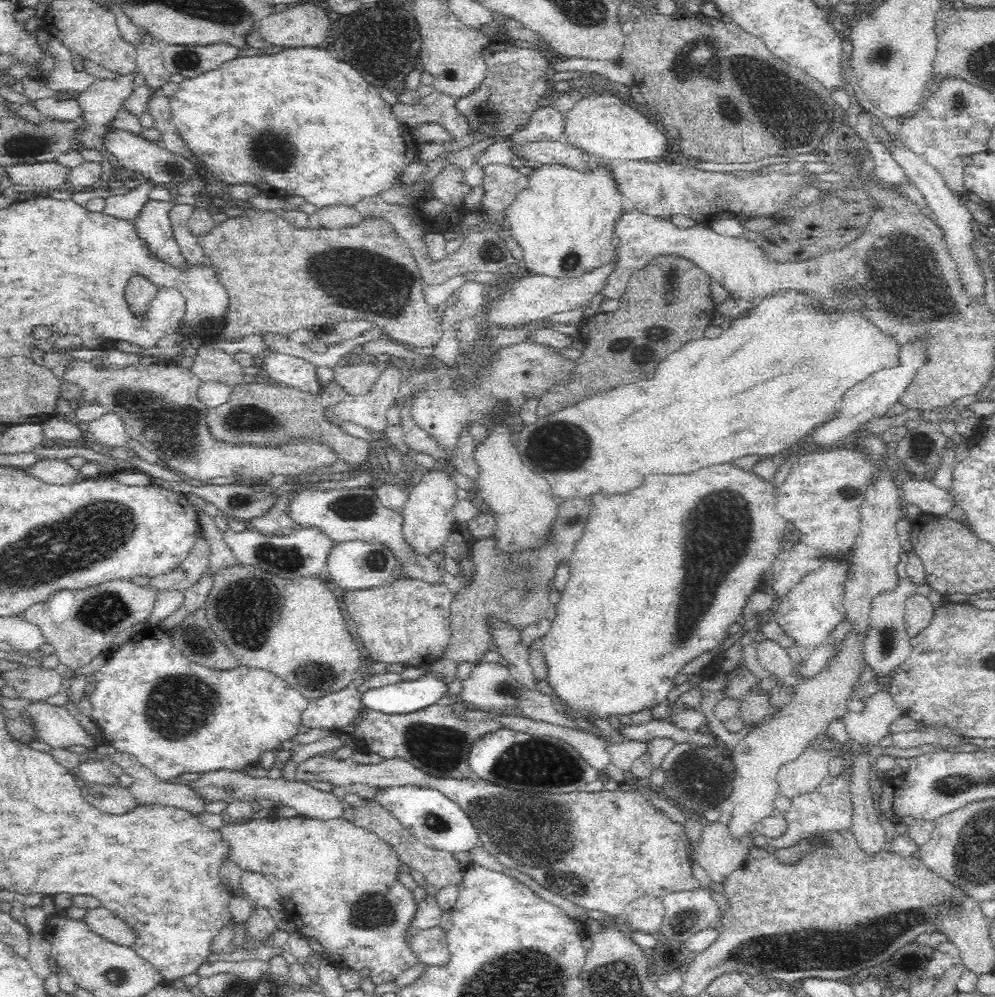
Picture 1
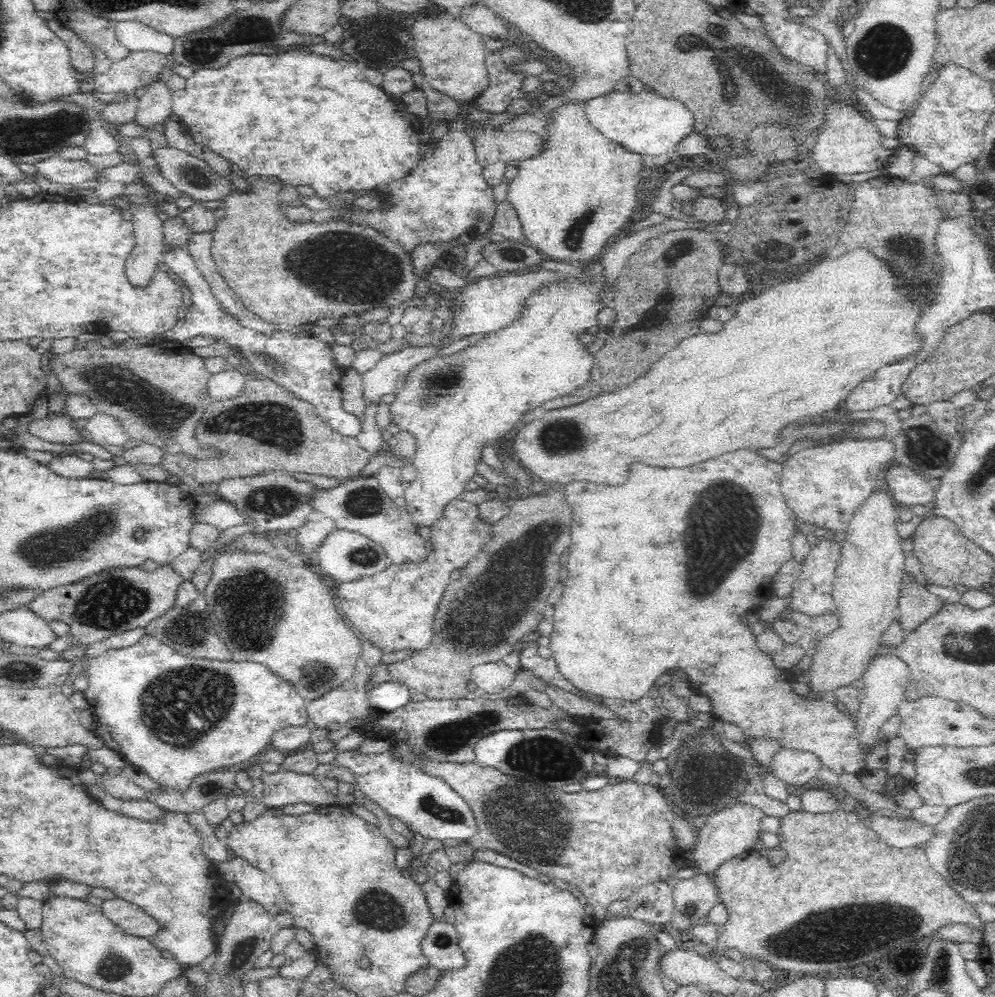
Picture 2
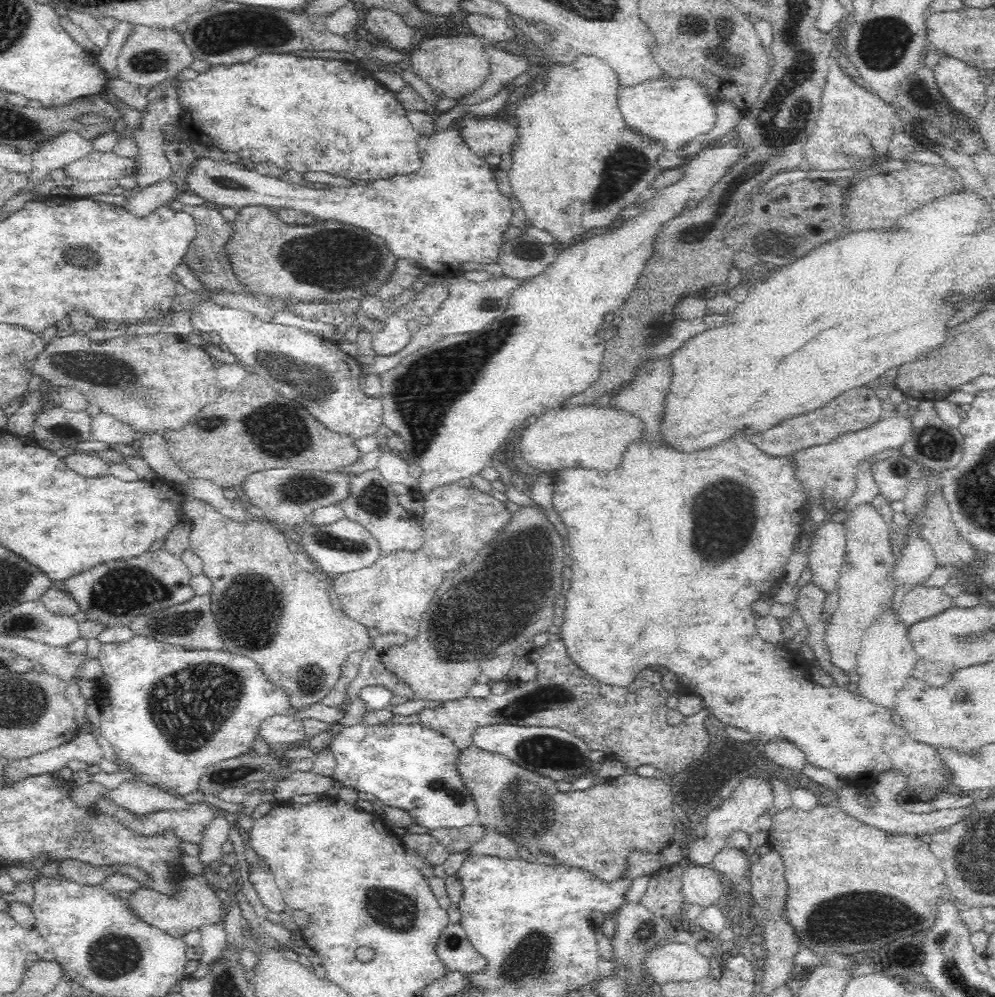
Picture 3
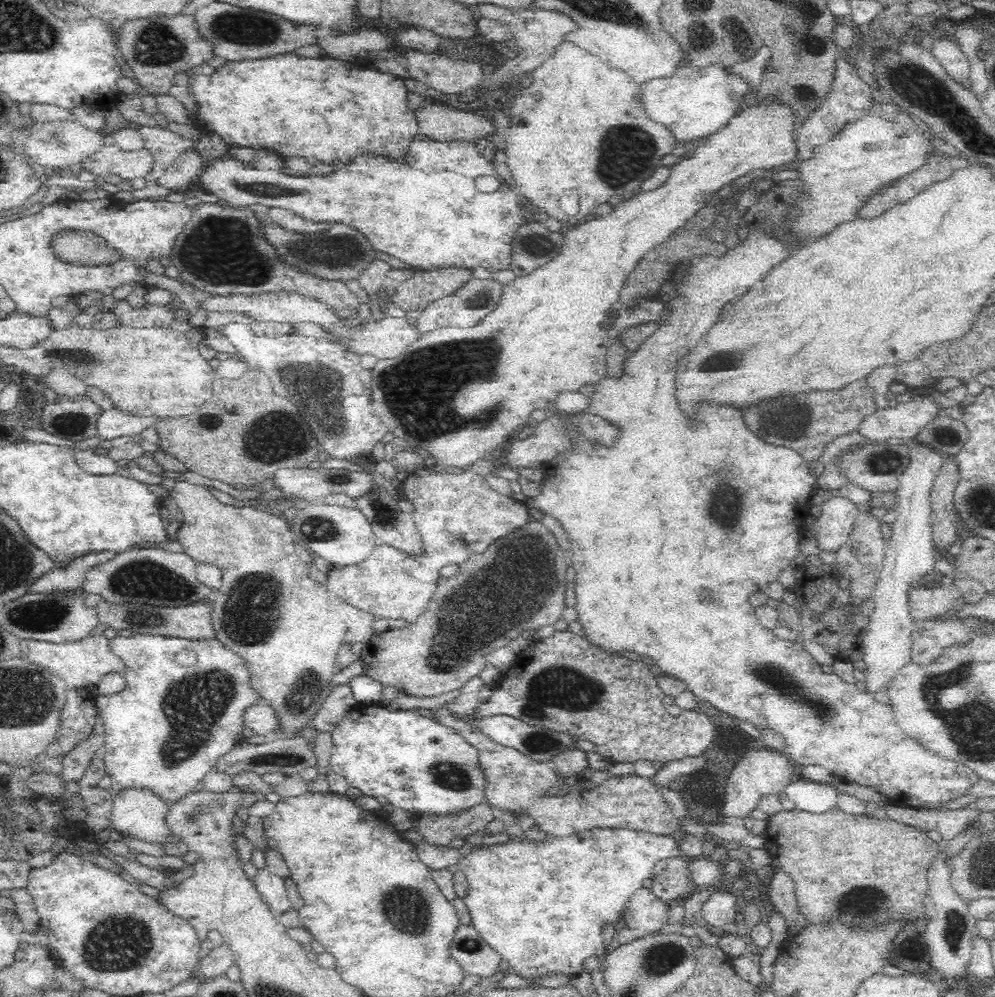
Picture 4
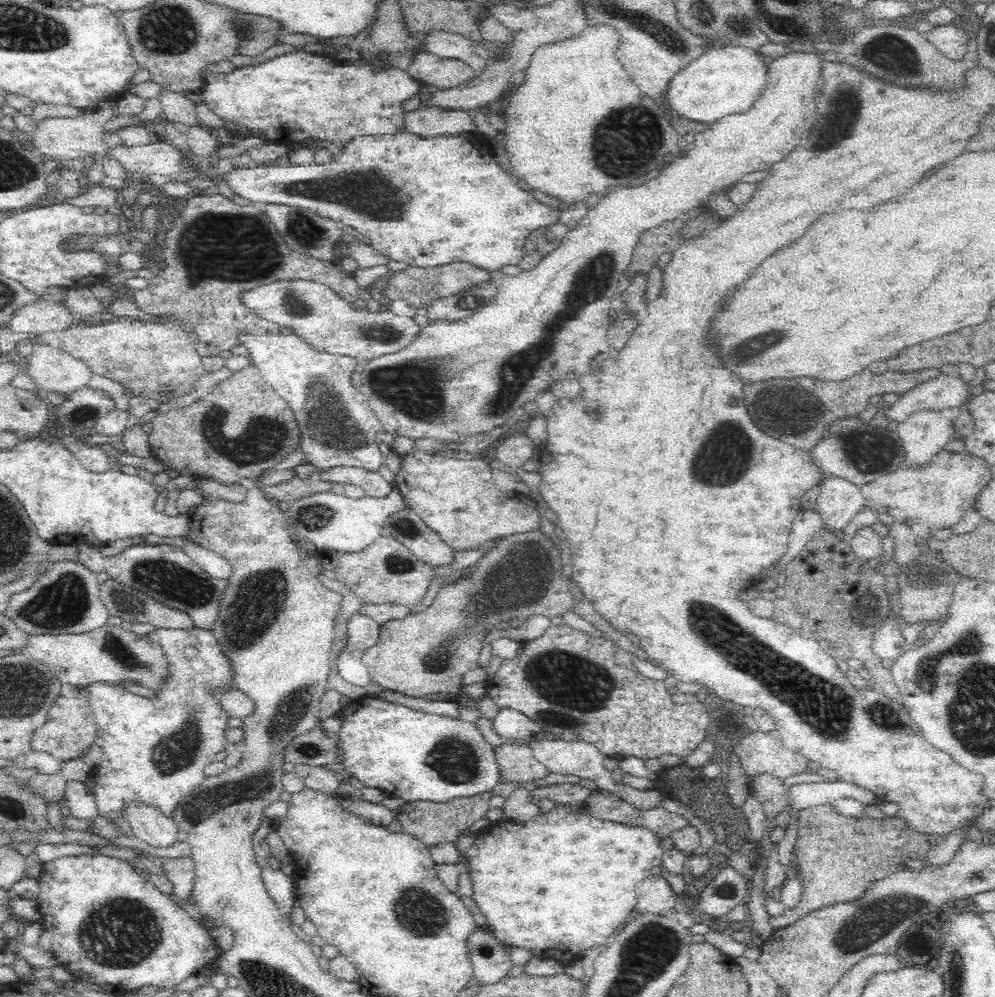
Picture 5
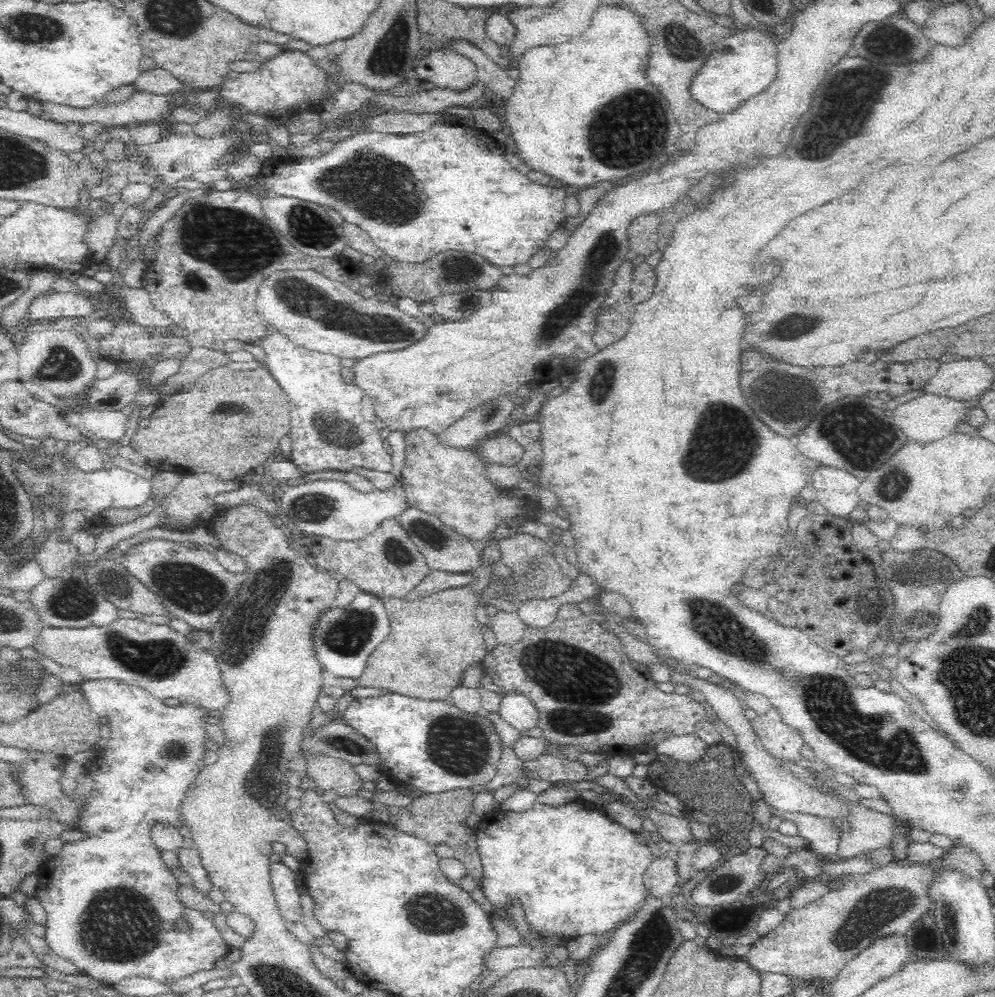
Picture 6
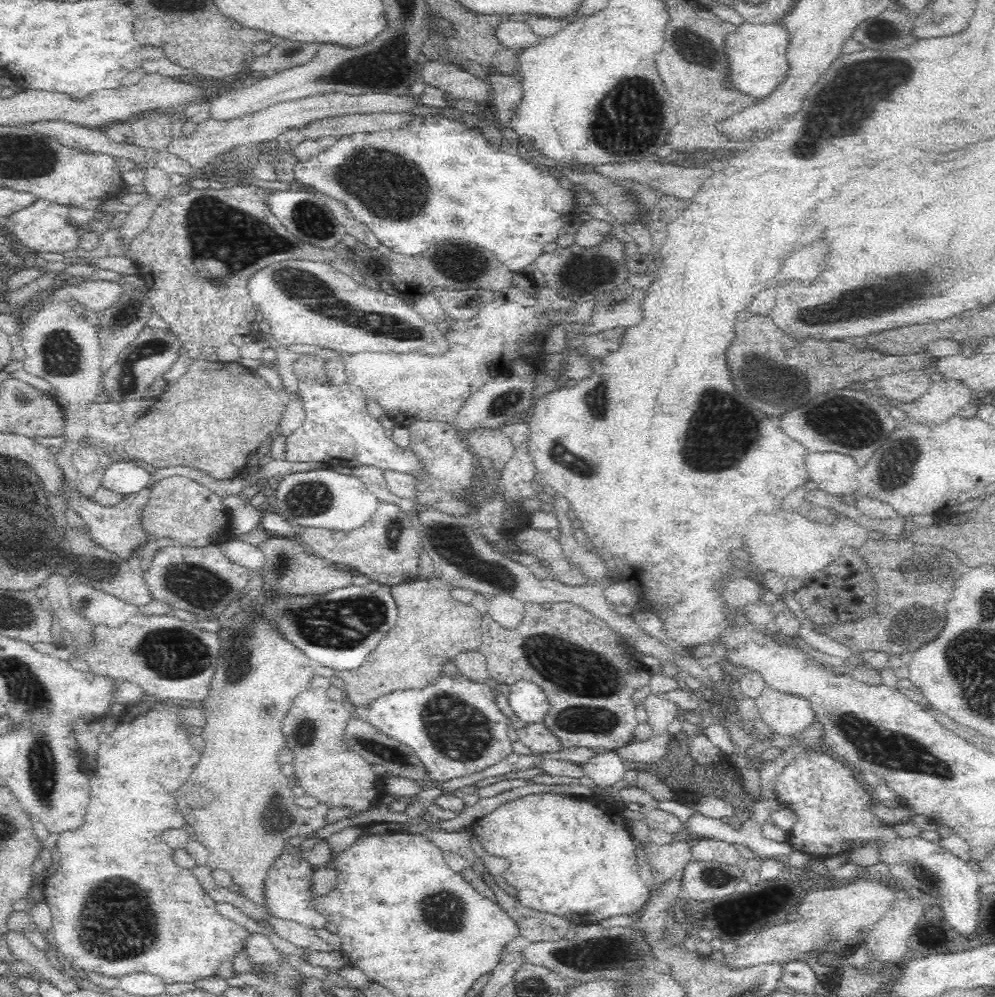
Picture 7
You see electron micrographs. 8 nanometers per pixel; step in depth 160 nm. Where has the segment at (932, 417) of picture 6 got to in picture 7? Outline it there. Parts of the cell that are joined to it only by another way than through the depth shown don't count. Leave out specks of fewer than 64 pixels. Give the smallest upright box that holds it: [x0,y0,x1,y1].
[895,377,974,423]

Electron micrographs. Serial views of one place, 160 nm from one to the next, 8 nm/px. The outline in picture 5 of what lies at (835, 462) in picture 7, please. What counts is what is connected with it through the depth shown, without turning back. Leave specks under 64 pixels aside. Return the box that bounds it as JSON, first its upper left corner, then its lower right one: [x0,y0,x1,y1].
[817,475,865,532]

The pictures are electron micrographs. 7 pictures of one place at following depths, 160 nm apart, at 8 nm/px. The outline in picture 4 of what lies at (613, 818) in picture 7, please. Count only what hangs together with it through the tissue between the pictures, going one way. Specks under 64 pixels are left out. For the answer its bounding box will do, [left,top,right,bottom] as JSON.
[458,828,684,980]

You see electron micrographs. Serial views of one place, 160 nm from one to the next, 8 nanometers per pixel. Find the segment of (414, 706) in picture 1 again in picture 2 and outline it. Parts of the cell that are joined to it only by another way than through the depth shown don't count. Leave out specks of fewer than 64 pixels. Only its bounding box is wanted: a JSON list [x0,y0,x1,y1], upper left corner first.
[366,681,410,714]

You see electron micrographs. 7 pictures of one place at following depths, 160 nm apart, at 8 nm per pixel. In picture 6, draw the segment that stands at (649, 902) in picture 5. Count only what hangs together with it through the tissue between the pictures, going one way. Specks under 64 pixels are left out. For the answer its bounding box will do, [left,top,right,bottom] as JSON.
[643,854,677,900]

